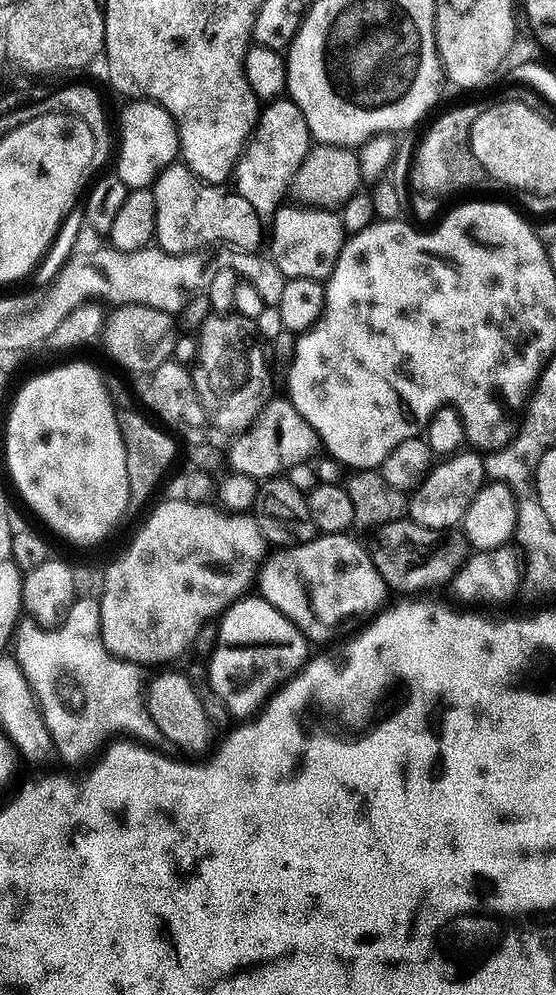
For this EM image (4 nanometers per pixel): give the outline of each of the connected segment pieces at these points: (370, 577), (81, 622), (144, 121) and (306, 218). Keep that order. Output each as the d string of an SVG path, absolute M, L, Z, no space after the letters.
M348 532L329 536L318 534L310 542L296 544L293 548L277 547L273 552L276 553L273 556L271 553L260 565L258 594L283 616L290 618L290 622L294 622L294 626L298 626L300 633L313 645L335 641L340 627L347 620L352 620L355 616L371 617L389 599L387 596L390 596L390 589L375 568L372 552L368 548L364 549Z
M95 595L85 600L73 600L70 611L55 626L38 626L35 620L25 619L14 644L14 657L26 674L26 682L30 682L32 693L36 695L46 730L50 730L50 738L54 738L56 754L61 761L84 760L92 755L95 757L106 742L121 734L132 738L157 735L148 708L144 705L146 680L140 677L141 665L120 660L110 650L106 650L100 633L100 601Z
M132 98L120 112L120 132L118 128L118 155L115 157L114 174L130 190L133 188L151 188L158 174L170 165L177 163L180 155L180 139L174 118L162 106L153 100Z
M296 202L281 206L272 217L270 229L270 258L282 270L285 278L310 278L321 282L327 281L328 275L338 262L346 233L339 215L326 208L310 208Z

